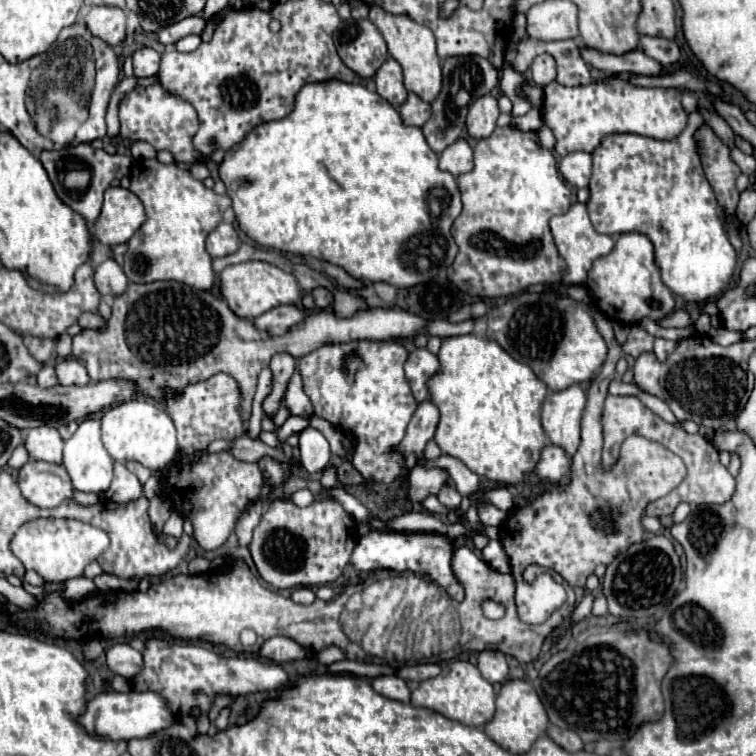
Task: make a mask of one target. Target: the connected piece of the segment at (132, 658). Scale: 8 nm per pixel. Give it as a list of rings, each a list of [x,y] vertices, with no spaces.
[[[114,644],[108,650],[108,668],[124,678],[134,678],[142,670],[142,652],[134,650],[130,644]]]

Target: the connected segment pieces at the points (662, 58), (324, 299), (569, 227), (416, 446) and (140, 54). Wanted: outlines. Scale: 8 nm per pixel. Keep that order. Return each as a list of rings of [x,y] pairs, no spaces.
[[[640,36],[640,48],[646,56],[654,58],[662,66],[670,66],[670,64],[678,62],[678,58],[680,58],[680,48],[674,40],[654,38],[654,36]]]
[[[316,288],[312,292],[314,300],[316,300],[316,308],[318,310],[328,310],[332,306],[332,298],[330,298],[330,292],[326,288]]]
[[[576,202],[574,206],[570,206],[570,210],[566,214],[554,216],[550,220],[550,228],[552,228],[552,236],[554,236],[554,242],[556,242],[558,254],[560,254],[560,258],[566,264],[566,274],[562,276],[562,282],[566,282],[566,284],[584,282],[586,276],[588,276],[588,270],[594,264],[594,260],[610,254],[610,250],[614,248],[614,242],[612,242],[610,236],[598,234],[592,228],[588,212],[586,212],[586,204],[580,204],[580,202]]]
[[[430,400],[418,404],[418,408],[408,424],[402,446],[394,448],[404,458],[404,470],[412,470],[424,458],[424,448],[434,438],[438,418],[440,418],[440,412]]]
[[[140,48],[132,54],[132,64],[134,64],[134,76],[146,78],[158,74],[160,68],[160,54],[154,48]]]

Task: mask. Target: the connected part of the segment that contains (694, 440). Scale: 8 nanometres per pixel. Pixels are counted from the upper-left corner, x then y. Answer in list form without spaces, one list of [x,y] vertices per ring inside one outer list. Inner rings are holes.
[[[608,394],[606,402],[604,402],[604,412],[602,412],[602,430],[604,430],[602,432],[604,434],[604,448],[602,448],[600,466],[604,470],[610,470],[616,464],[622,442],[632,434],[638,434],[638,436],[644,436],[652,442],[658,442],[684,460],[686,470],[688,470],[684,482],[678,488],[674,488],[668,496],[664,496],[656,502],[650,502],[646,506],[646,516],[658,516],[658,518],[670,516],[680,502],[688,502],[692,506],[694,504],[706,504],[706,502],[724,504],[726,500],[732,498],[734,488],[736,488],[736,480],[730,476],[726,466],[720,464],[718,450],[706,438],[702,438],[700,434],[688,434],[680,426],[664,422],[658,414],[648,410],[636,396],[610,396]]]

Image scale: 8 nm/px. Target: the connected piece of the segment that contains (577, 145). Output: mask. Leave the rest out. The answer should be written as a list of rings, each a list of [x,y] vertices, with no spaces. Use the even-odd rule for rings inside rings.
[[[618,74],[572,88],[550,82],[544,88],[542,118],[556,136],[556,152],[560,156],[570,152],[592,152],[596,146],[600,146],[602,138],[610,134],[640,134],[656,140],[672,140],[676,132],[686,128],[688,122],[680,96],[682,94],[676,88],[634,86],[628,80],[622,80]]]

